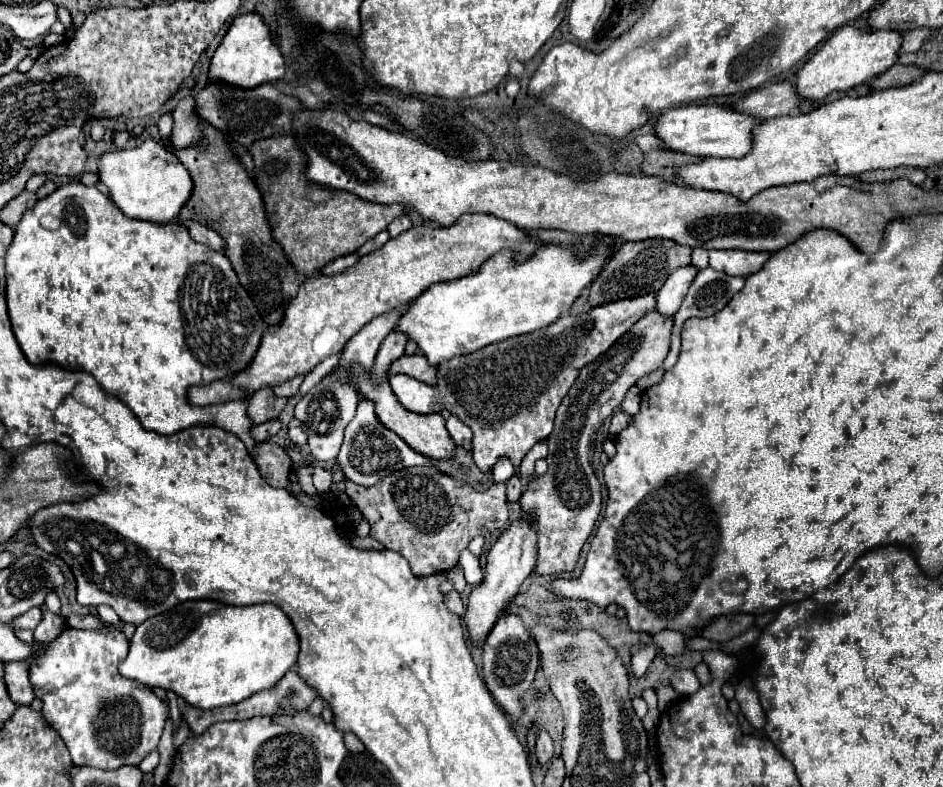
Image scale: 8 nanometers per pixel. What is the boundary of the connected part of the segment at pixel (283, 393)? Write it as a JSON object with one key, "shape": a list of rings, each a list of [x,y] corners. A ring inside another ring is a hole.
{"shape":[[[304,377],[288,379],[288,381],[284,381],[284,383],[276,385],[276,387],[272,387],[272,391],[274,391],[274,395],[276,395],[276,397],[294,397],[294,395],[298,393],[298,387],[300,387],[302,379],[304,379]]]}

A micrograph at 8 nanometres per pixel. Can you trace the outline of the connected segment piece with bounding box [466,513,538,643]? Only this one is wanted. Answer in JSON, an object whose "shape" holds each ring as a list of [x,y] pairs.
{"shape":[[[528,513],[522,515],[520,519],[514,519],[510,527],[506,527],[498,537],[498,541],[490,547],[486,557],[488,563],[484,581],[472,591],[466,609],[466,625],[474,643],[476,641],[482,643],[486,639],[486,635],[490,633],[490,629],[498,619],[498,613],[504,609],[504,603],[518,593],[522,581],[532,573],[536,563],[536,553],[538,553],[538,523],[534,523],[534,519]]]}

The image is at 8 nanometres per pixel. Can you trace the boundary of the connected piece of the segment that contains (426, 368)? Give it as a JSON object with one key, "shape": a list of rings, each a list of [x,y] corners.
{"shape":[[[402,355],[398,361],[394,361],[394,365],[390,365],[390,373],[404,373],[426,385],[436,385],[436,369],[426,361],[424,355]]]}

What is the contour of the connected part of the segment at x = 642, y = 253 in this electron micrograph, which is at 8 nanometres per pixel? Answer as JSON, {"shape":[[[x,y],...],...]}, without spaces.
{"shape":[[[648,239],[648,241],[636,241],[636,243],[622,243],[622,247],[610,257],[606,267],[602,269],[600,277],[590,285],[590,291],[588,291],[590,307],[606,305],[618,299],[626,299],[626,297],[658,293],[674,269],[690,263],[690,253],[692,253],[690,247],[678,245],[670,239]]]}

